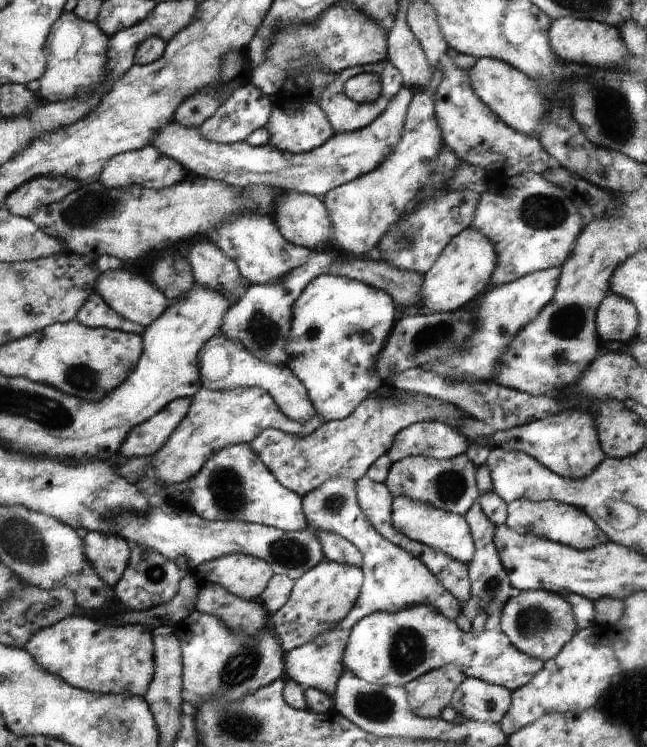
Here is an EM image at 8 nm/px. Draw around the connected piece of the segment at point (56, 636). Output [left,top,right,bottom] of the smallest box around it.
[24,615,155,697]

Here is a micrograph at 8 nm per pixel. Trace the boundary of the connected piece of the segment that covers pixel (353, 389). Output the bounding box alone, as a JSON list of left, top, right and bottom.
[286,273,396,421]

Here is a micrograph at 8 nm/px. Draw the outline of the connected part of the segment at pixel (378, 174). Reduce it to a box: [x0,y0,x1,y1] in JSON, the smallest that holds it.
[322,91,445,257]

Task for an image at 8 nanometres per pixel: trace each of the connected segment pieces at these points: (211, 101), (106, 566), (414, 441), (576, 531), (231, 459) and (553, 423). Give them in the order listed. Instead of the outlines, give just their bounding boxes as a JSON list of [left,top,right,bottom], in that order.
[[174,91,220,128],[83,531,130,589],[387,421,470,463],[507,499,610,549],[189,444,310,531],[490,410,606,479]]

